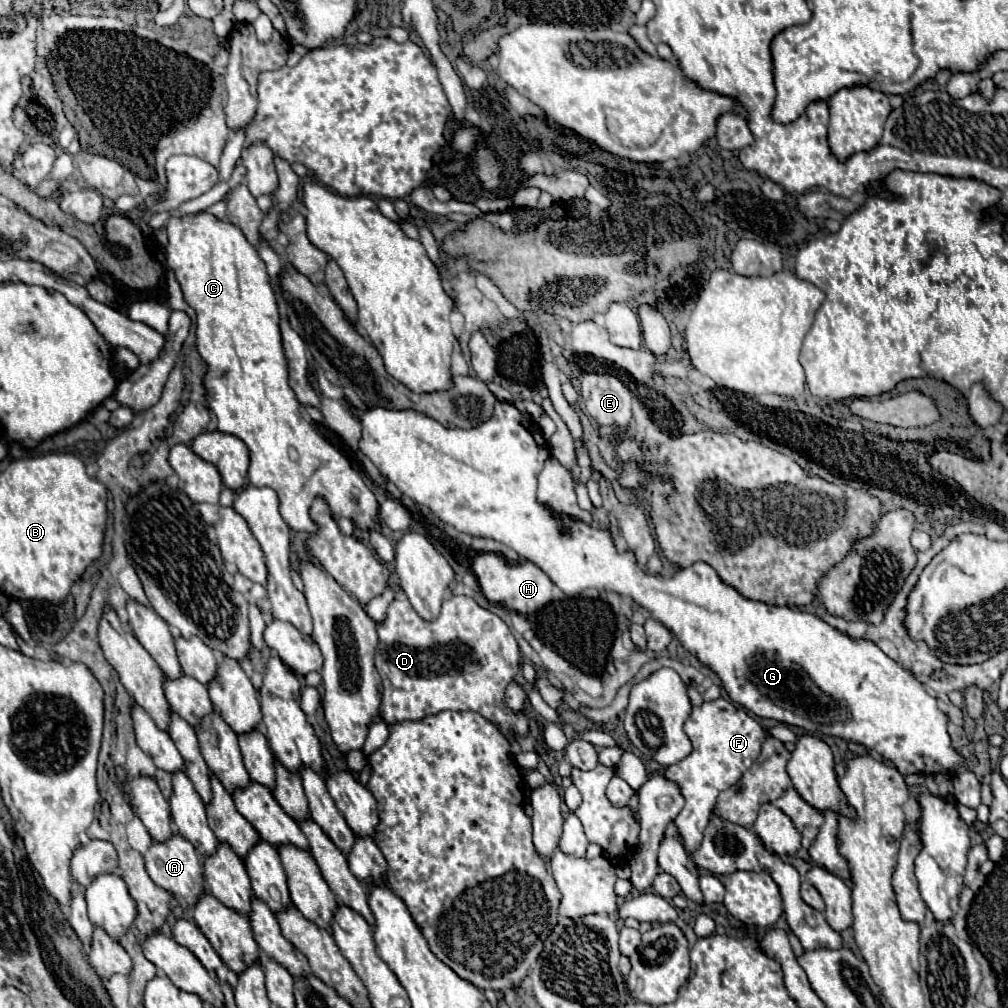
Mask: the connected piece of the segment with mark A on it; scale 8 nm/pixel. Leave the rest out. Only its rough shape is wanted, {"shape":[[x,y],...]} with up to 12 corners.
{"shape":[[176,834],[144,854],[154,884],[194,906],[206,892],[202,860]]}

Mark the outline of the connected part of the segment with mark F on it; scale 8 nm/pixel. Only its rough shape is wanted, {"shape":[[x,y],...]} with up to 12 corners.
{"shape":[[726,698],[692,706],[692,752],[668,766],[686,800],[690,854],[718,794],[754,764],[766,732]]}

